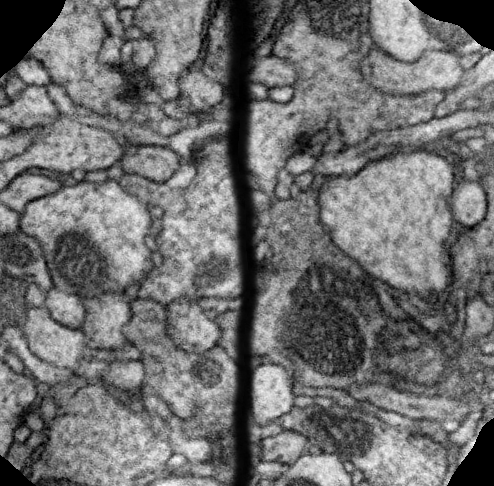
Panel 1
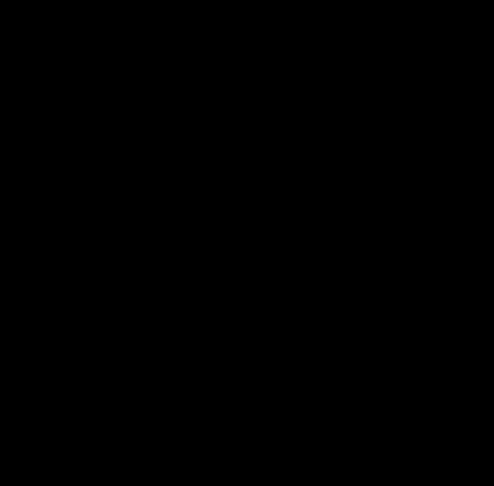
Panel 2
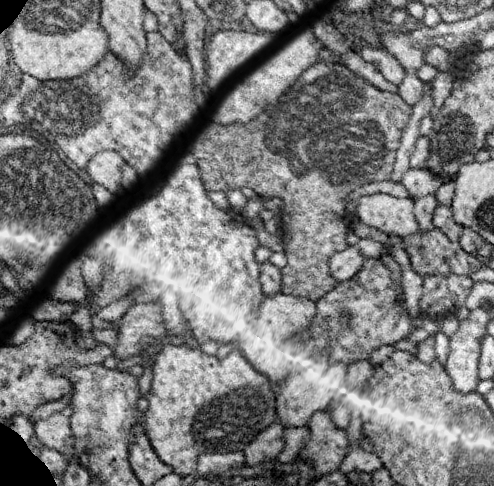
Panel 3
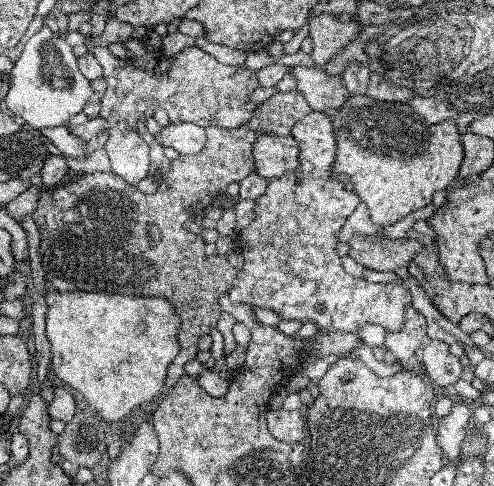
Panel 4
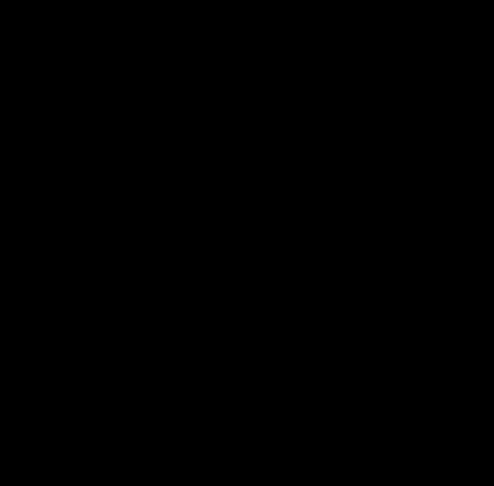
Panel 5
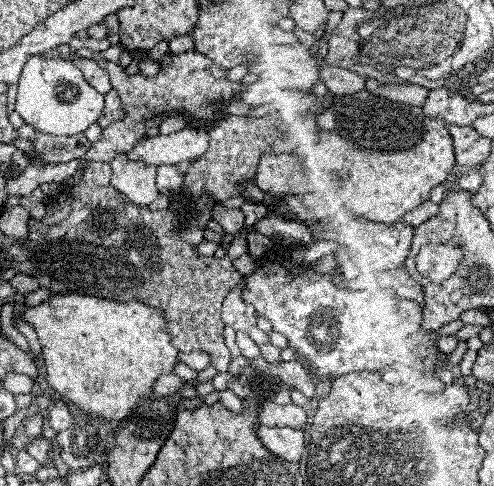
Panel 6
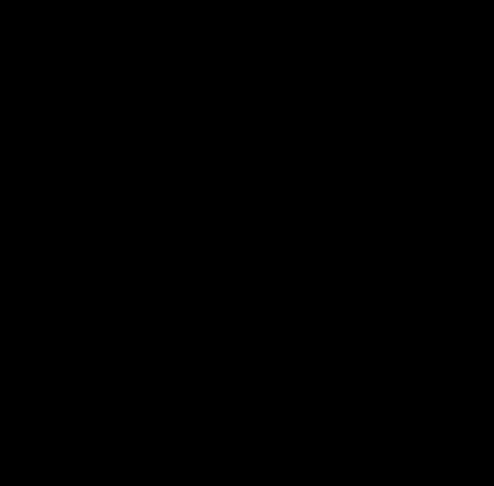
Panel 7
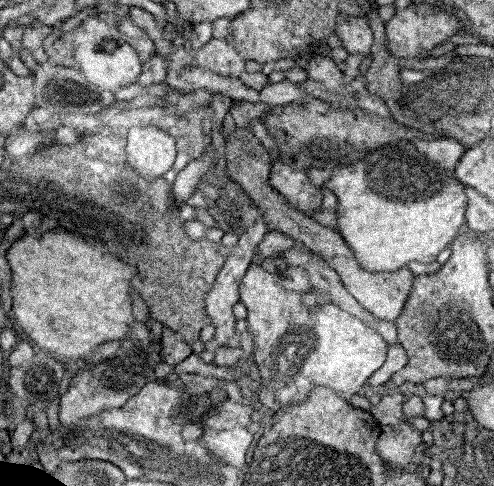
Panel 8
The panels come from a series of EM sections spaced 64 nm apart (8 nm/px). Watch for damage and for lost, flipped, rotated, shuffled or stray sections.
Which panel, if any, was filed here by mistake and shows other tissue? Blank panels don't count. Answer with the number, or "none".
none

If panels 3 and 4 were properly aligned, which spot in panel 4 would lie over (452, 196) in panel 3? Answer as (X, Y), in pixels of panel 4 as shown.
(68, 116)

